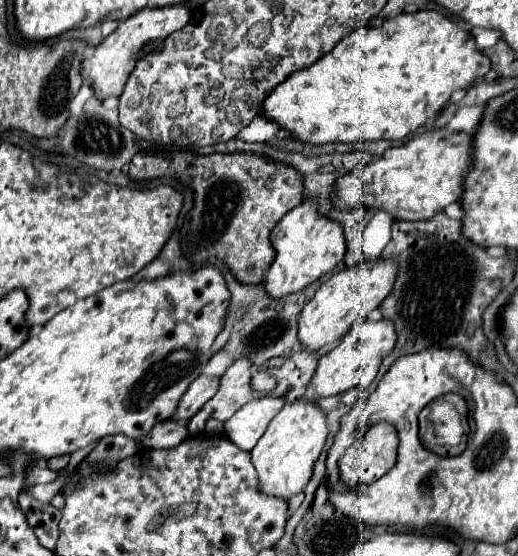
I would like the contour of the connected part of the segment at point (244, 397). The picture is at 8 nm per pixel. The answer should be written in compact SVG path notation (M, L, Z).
M236 361L234 365L228 367L228 371L220 377L220 387L216 395L188 421L188 431L192 437L204 431L204 425L208 419L228 421L242 405L264 397L264 393L258 393L252 389L250 369L252 369L252 363L248 361Z

